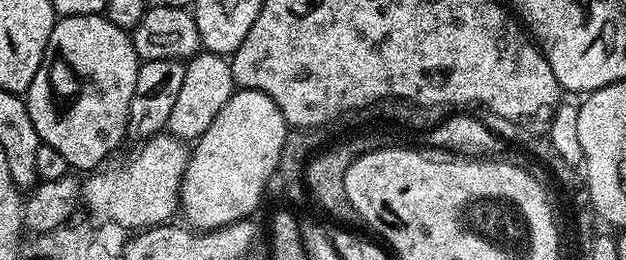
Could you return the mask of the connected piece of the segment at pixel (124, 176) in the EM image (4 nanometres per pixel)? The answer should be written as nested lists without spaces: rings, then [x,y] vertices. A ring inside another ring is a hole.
[[[157,135],[148,138],[139,146],[140,149],[133,157],[120,161],[117,165],[113,163],[97,167],[87,174],[88,178],[82,181],[82,205],[93,217],[96,223],[121,224],[127,231],[143,231],[152,228],[153,225],[163,225],[177,216],[180,208],[180,184],[184,178],[184,172],[188,166],[190,149],[180,138],[171,135]]]

